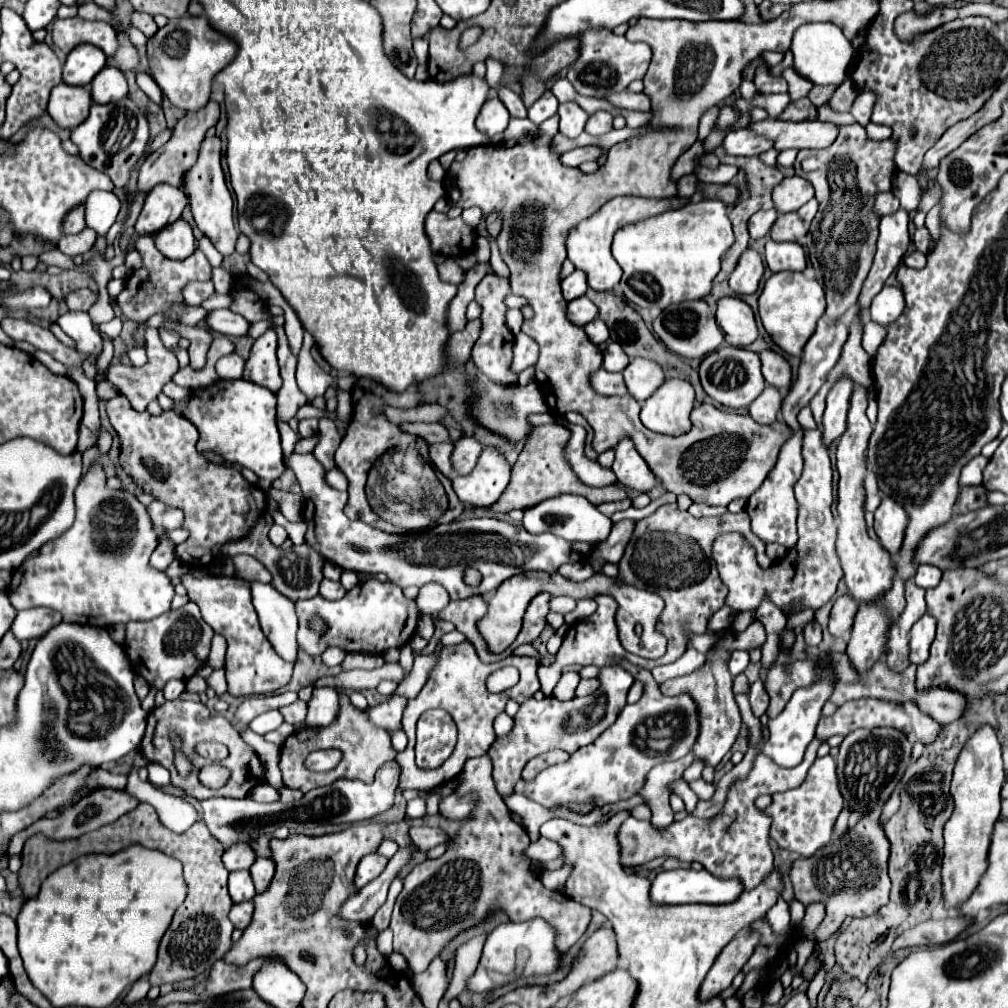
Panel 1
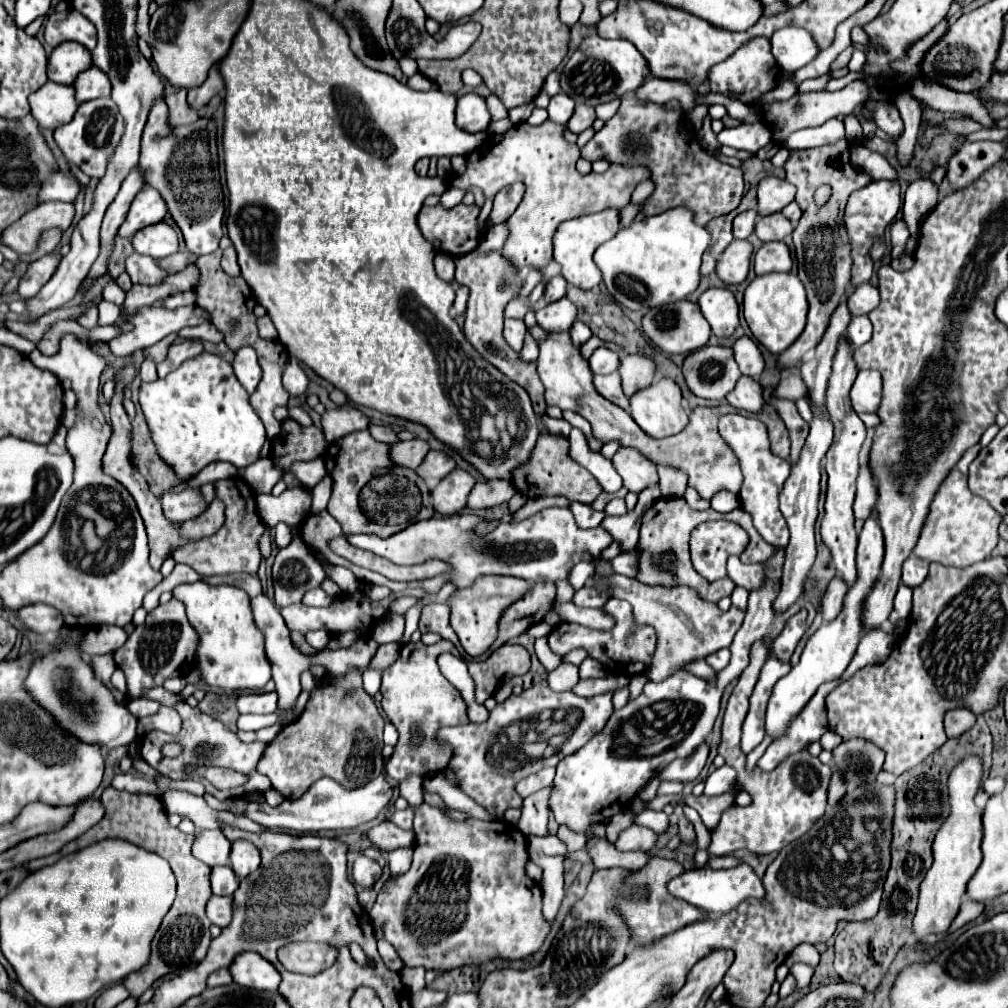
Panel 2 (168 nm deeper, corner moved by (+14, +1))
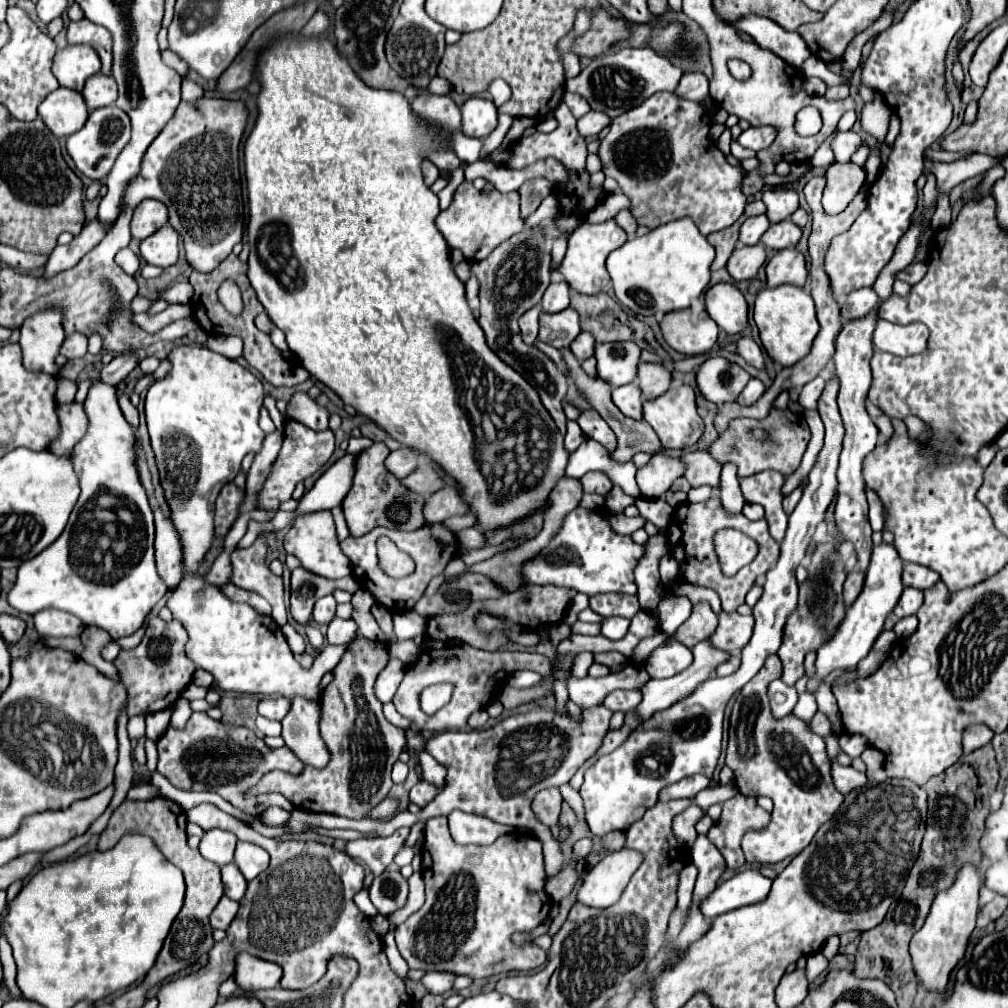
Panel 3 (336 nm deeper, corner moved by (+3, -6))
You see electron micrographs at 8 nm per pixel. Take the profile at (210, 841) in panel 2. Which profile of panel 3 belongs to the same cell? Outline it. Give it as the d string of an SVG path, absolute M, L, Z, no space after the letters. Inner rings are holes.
M213 828L213 830L207 830L199 842L199 852L219 864L219 866L225 866L225 864L231 864L233 862L233 852L235 852L235 844L237 844L237 838L235 834L231 834L229 830L219 830L219 828Z

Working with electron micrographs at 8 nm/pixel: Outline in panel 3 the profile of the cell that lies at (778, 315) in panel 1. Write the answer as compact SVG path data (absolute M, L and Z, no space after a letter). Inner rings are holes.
M781 284L777 288L765 288L757 294L755 300L755 324L759 328L761 344L767 350L769 358L779 366L793 366L799 362L807 350L811 348L813 338L819 332L819 324L815 318L813 298L799 286Z

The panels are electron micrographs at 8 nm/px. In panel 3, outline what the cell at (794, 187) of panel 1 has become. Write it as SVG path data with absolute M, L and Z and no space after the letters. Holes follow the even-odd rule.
M779 186L779 188L765 190L763 192L763 202L767 206L765 216L769 218L769 222L787 220L799 208L799 196L789 186Z

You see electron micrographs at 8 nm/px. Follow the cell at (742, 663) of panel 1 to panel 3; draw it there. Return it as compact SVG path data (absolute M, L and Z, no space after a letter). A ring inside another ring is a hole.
M739 654L731 656L727 662L723 662L723 664L717 668L717 676L729 676L729 674L733 674L733 672L739 668L739 664L741 664Z

